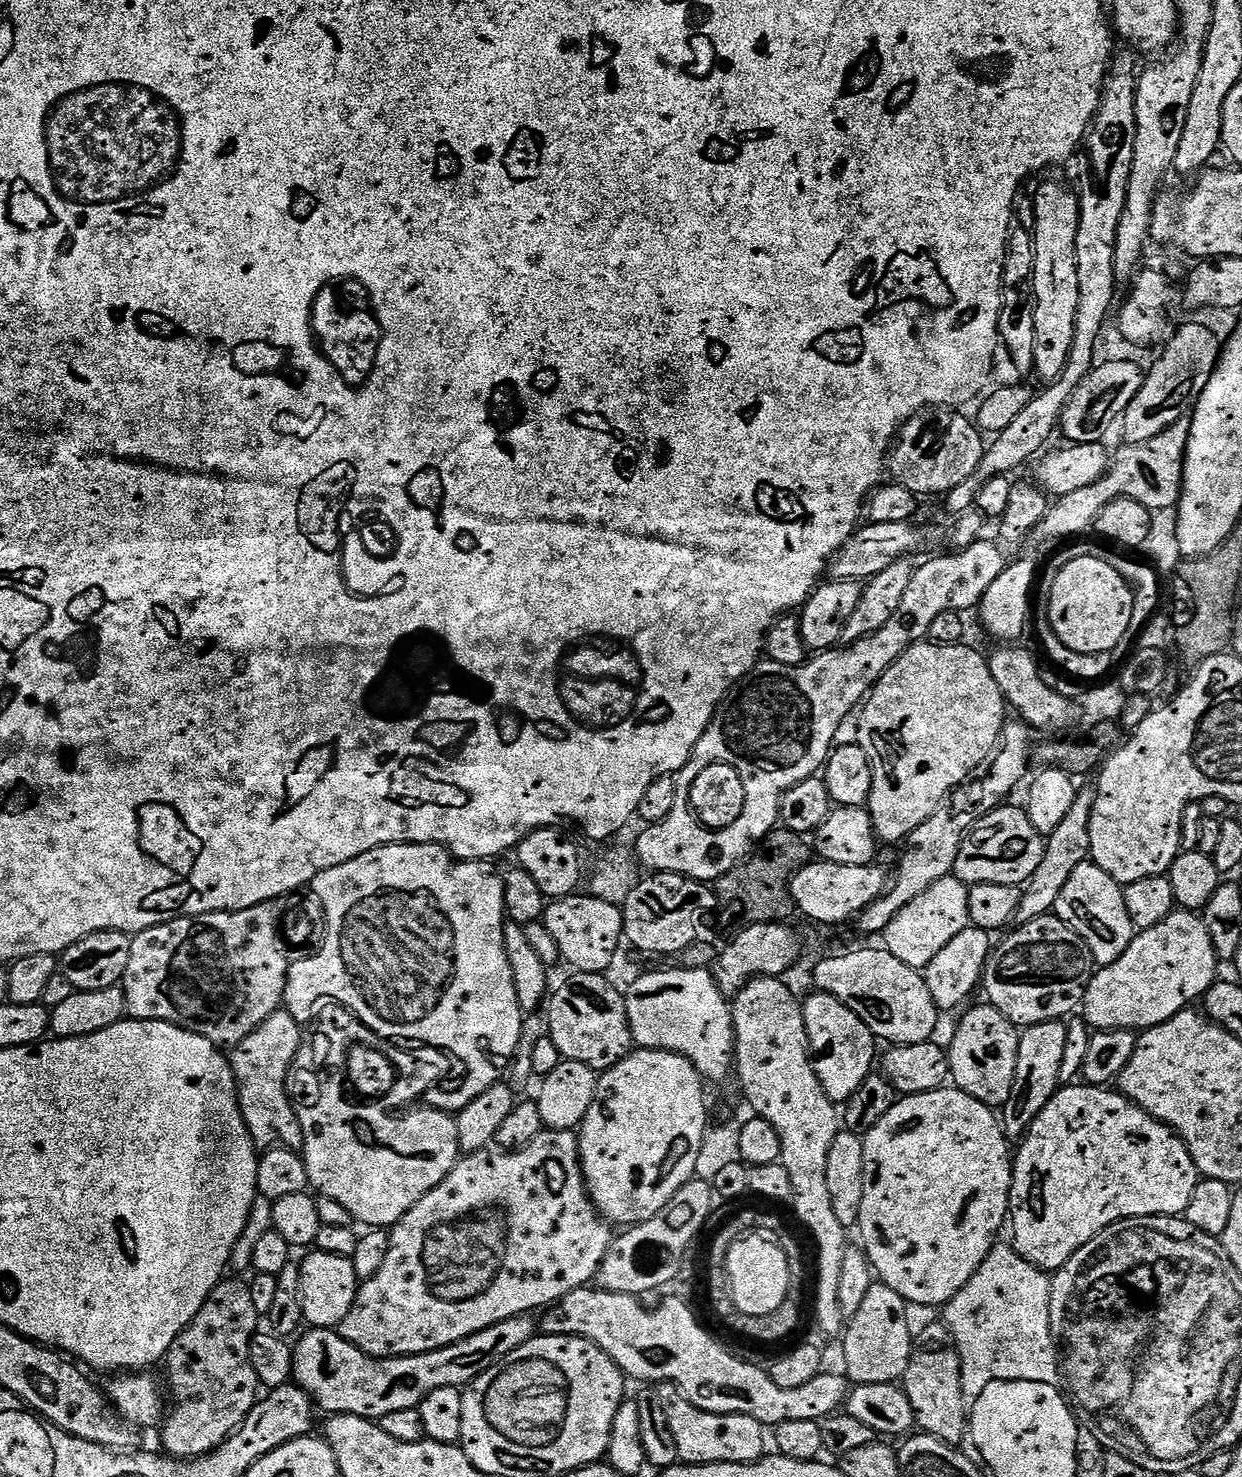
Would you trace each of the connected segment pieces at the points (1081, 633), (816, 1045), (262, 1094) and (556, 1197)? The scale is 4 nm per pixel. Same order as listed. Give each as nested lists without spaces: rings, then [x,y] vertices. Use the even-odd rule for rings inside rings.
[[[1086,554],[1063,565],[1052,580],[1052,593],[1048,596],[1048,621],[1054,626],[1054,634],[1070,650],[1082,654],[1098,654],[1116,650],[1128,636],[1132,621],[1134,598],[1132,588],[1106,562]]]
[[[816,990],[813,993],[808,1001],[806,999],[803,1001],[802,1007],[804,1010],[804,1025],[808,1035],[808,1046],[812,1050],[816,1073],[831,1100],[846,1102],[858,1090],[858,1086],[862,1086],[862,1082],[866,1082],[866,1078],[873,1075],[872,1063],[875,1060],[877,1063],[878,1060],[878,1052],[876,1056],[878,1041],[866,1026],[866,1022],[862,1022],[862,1018],[858,1018],[858,1014],[854,1014],[854,1010],[850,1010],[850,1006],[838,1002],[838,998],[834,998],[825,992]]]
[[[288,1011],[275,1012],[230,1052],[240,1090],[240,1109],[244,1111],[244,1121],[252,1139],[264,1150],[273,1146],[297,1150],[304,1147],[304,1131],[296,1117],[290,1091],[290,1073],[302,1045],[300,1028],[301,1021]]]
[[[545,1130],[540,1133],[537,1140],[530,1142],[528,1148],[518,1148],[515,1152],[505,1152],[499,1146],[489,1146],[477,1152],[461,1155],[456,1161],[456,1167],[450,1170],[447,1178],[438,1182],[438,1186],[434,1186],[434,1190],[430,1190],[430,1194],[426,1194],[391,1229],[392,1249],[386,1254],[382,1270],[378,1270],[378,1274],[361,1283],[360,1289],[356,1292],[354,1306],[350,1314],[346,1314],[346,1318],[340,1323],[338,1331],[342,1338],[358,1346],[358,1350],[375,1356],[377,1360],[387,1356],[417,1356],[445,1348],[462,1338],[470,1338],[470,1334],[478,1334],[498,1322],[535,1313],[535,1308],[547,1309],[566,1294],[570,1294],[570,1290],[591,1285],[606,1254],[612,1248],[614,1239],[612,1230],[614,1230],[613,1225],[601,1215],[590,1195],[585,1172],[581,1167],[580,1142],[575,1131]]]

